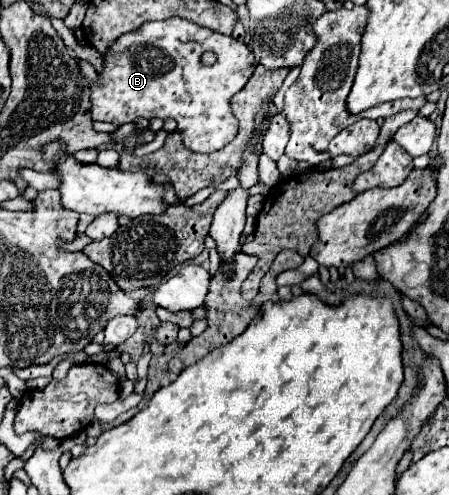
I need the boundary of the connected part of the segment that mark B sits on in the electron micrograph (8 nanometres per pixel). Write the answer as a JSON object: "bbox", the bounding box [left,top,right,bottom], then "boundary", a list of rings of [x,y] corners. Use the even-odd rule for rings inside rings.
{"bbox":[90,17,256,153],"boundary":[[[170,17],[164,21],[148,21],[144,23],[144,27],[130,31],[128,35],[122,35],[120,39],[116,39],[116,43],[112,43],[112,51],[108,51],[108,55],[102,55],[102,59],[104,69],[102,73],[98,73],[98,79],[90,83],[90,103],[94,121],[124,125],[138,117],[172,117],[178,123],[176,131],[182,133],[186,147],[198,153],[216,151],[234,139],[238,131],[238,121],[230,109],[230,97],[246,85],[246,81],[252,77],[256,69],[256,59],[244,43],[232,39],[230,35],[220,35],[212,29],[204,29],[188,19]],[[204,51],[216,53],[218,59],[214,65],[204,67],[200,63],[200,55]]]}

